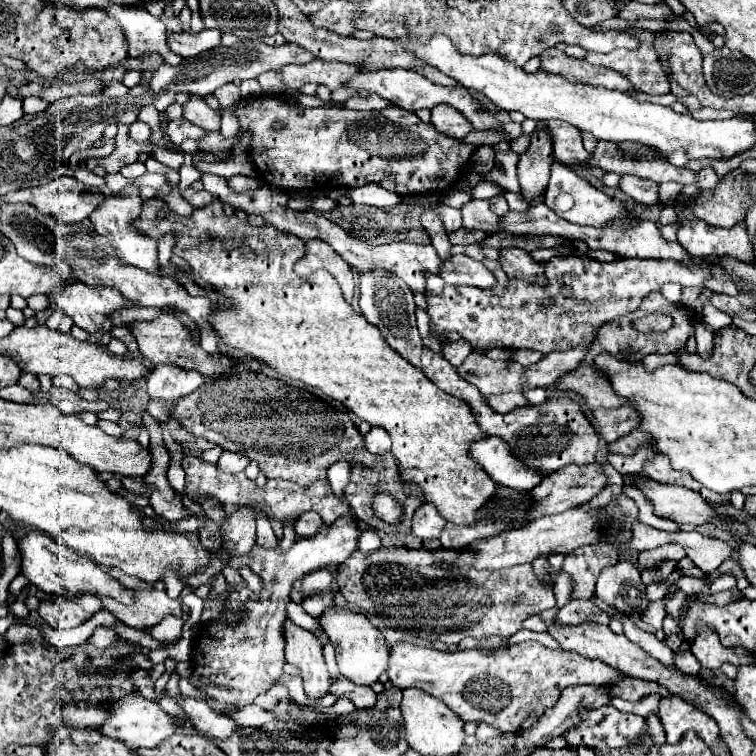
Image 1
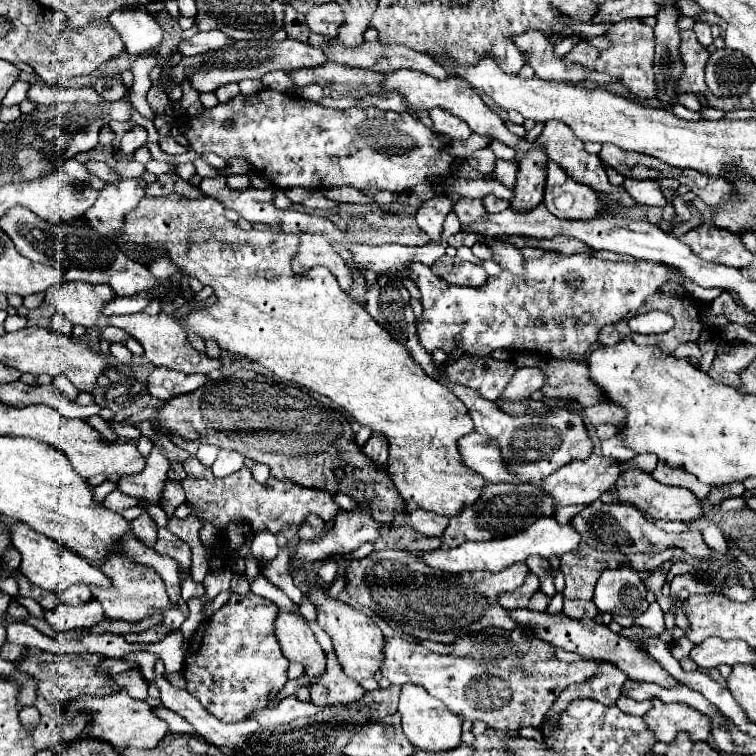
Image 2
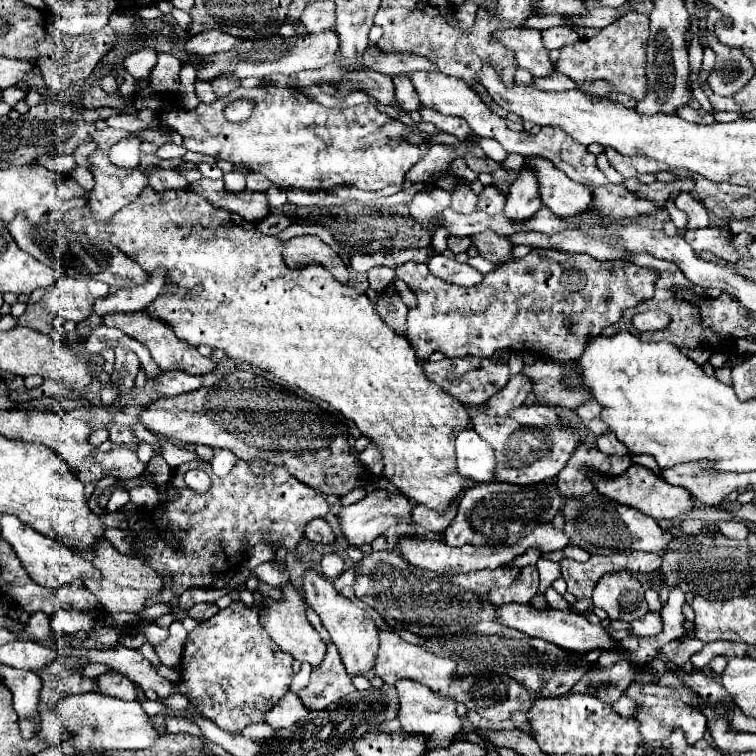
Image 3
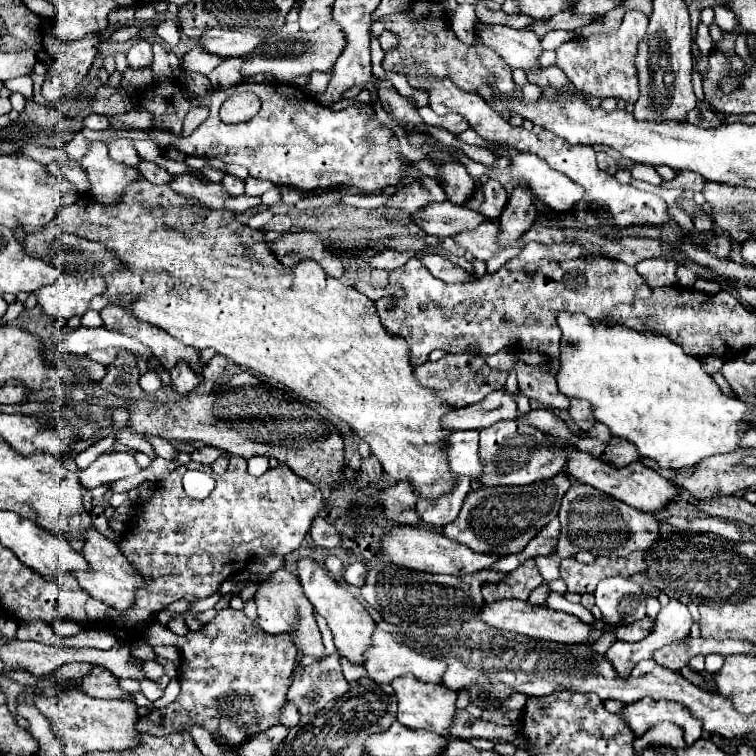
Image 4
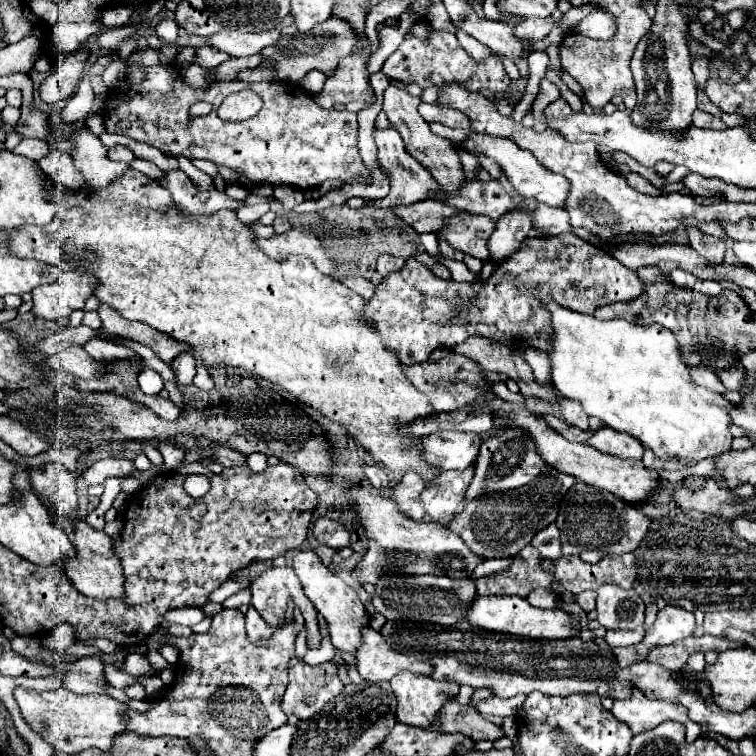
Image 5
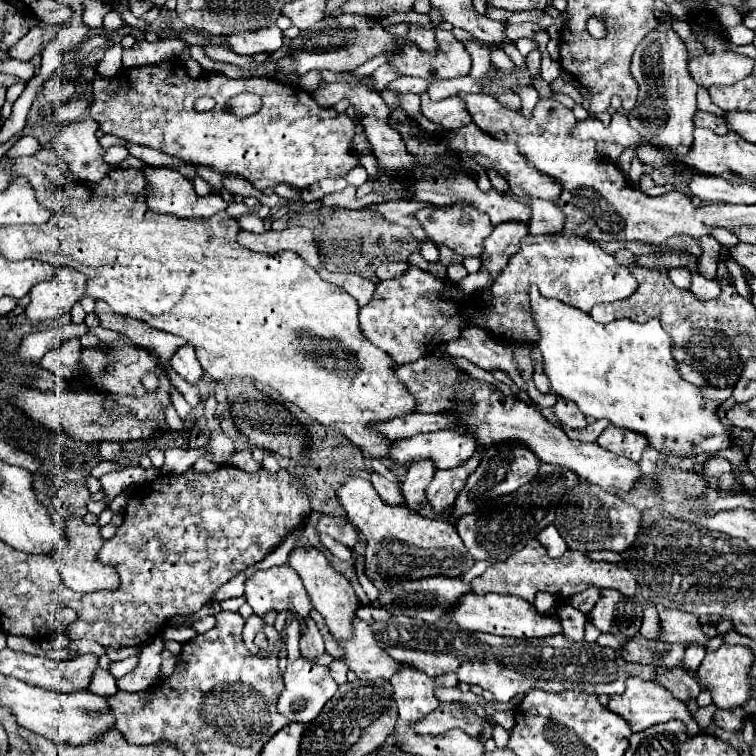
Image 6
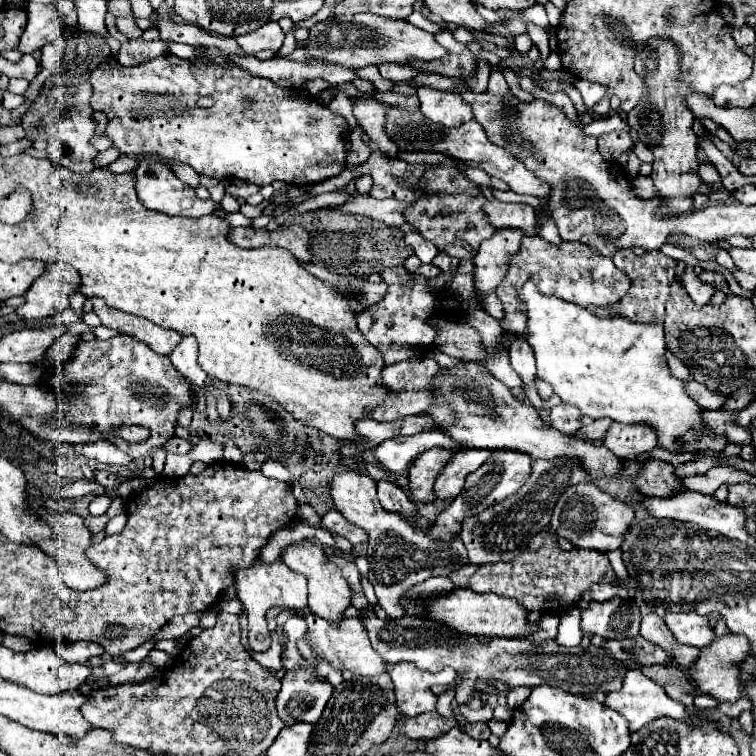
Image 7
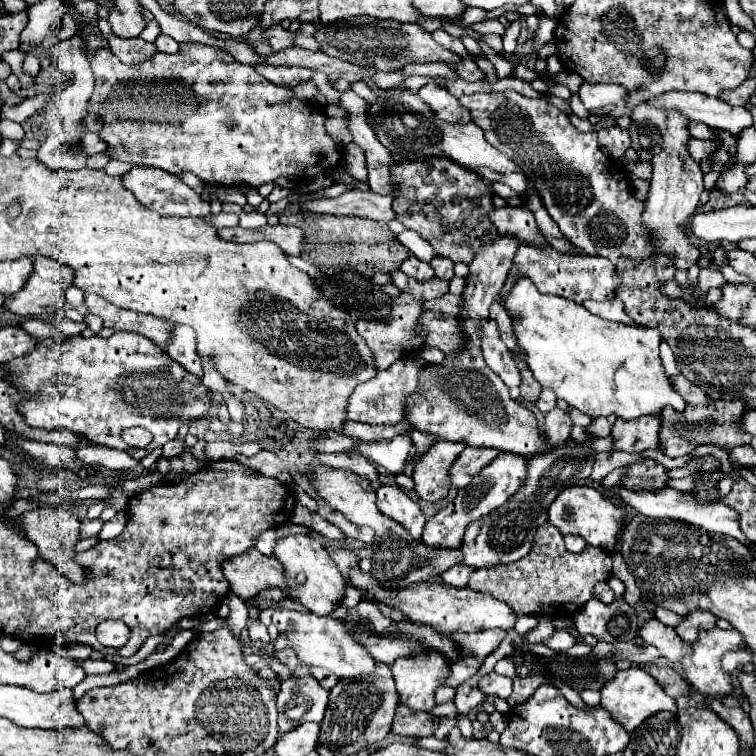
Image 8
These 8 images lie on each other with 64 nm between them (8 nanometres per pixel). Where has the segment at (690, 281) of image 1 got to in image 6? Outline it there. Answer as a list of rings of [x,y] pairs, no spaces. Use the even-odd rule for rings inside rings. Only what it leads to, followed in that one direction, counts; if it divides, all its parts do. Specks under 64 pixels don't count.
[[[528,234],[522,240],[520,252],[516,252],[512,260],[508,260],[508,266],[502,270],[502,274],[490,284],[494,312],[488,314],[484,328],[504,340],[534,344],[538,340],[538,332],[528,306],[528,286],[532,284],[538,286],[542,296],[572,304],[584,312],[590,312],[596,304],[622,300],[630,296],[638,286],[628,268],[616,264],[610,254],[602,252],[588,240],[576,236],[564,238],[560,234],[554,238]],[[410,266],[404,276],[378,284],[374,300],[360,308],[360,330],[364,330],[364,336],[372,344],[388,352],[394,364],[414,362],[428,356],[438,344],[458,338],[466,320],[474,324],[472,316],[464,312],[470,304],[462,306],[462,300],[466,296],[456,286],[444,284],[440,278]]]

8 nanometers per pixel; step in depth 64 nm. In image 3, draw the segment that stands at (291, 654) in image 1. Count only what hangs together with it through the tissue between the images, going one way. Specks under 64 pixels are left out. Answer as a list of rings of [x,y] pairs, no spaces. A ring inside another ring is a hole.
[[[288,582],[284,588],[282,588],[282,600],[274,600],[270,596],[260,596],[260,602],[262,602],[262,610],[260,610],[260,624],[264,626],[264,630],[270,634],[270,638],[284,650],[284,652],[290,652],[296,660],[300,662],[310,662],[312,666],[314,664],[320,664],[324,654],[326,654],[326,644],[322,642],[322,638],[318,636],[316,628],[310,624],[308,616],[306,616],[306,602],[302,598],[302,592],[292,584]]]

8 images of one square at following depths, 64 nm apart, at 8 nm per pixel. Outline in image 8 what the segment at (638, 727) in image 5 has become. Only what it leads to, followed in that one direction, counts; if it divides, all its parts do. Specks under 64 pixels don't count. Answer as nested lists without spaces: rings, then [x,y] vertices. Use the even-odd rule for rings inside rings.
[[[628,668],[628,670],[620,670],[616,672],[614,680],[604,682],[604,686],[600,688],[600,706],[604,706],[604,710],[612,712],[614,720],[620,720],[620,724],[624,724],[626,732],[632,732],[634,728],[638,728],[648,716],[668,710],[668,712],[676,712],[676,702],[674,698],[670,698],[664,688],[658,684],[658,680],[654,680],[654,676],[650,676],[646,670],[642,668]]]

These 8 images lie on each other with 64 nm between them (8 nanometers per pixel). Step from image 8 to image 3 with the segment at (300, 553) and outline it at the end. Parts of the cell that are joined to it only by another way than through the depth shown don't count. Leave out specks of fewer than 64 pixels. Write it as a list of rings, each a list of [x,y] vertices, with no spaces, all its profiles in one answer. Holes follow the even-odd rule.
[[[316,570],[304,572],[302,588],[304,588],[304,600],[322,618],[326,630],[330,632],[332,642],[336,644],[348,674],[362,674],[366,670],[372,670],[376,652],[378,652],[378,634],[376,634],[378,626],[372,622],[372,618],[366,614],[366,610],[362,610],[352,600],[348,600],[346,596],[336,592],[334,584],[330,580],[326,580],[322,574],[318,574]]]

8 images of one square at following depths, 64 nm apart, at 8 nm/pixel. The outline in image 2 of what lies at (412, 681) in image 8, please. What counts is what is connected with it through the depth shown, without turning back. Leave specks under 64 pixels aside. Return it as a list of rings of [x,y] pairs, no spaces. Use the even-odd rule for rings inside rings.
[[[404,684],[402,694],[400,694],[400,706],[398,714],[402,716],[402,730],[406,738],[420,750],[424,752],[440,752],[440,750],[450,750],[460,744],[460,734],[462,734],[462,720],[440,700],[434,696],[428,696],[424,688],[416,684]]]

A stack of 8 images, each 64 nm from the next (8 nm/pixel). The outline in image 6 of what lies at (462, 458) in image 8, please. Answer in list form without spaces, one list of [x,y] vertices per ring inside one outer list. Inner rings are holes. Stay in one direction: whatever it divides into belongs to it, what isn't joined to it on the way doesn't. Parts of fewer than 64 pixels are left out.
[[[482,448],[476,450],[476,456],[472,456],[472,460],[466,460],[464,464],[460,464],[460,468],[436,472],[434,480],[426,490],[428,500],[436,512],[444,512],[444,508],[454,504],[458,492],[464,488],[468,474],[472,474],[476,470],[476,464],[480,464],[480,456],[484,456]]]

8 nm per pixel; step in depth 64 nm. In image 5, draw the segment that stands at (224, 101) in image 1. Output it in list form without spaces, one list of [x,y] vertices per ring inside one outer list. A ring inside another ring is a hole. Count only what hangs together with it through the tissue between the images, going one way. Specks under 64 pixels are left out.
[[[260,54],[250,56],[250,58],[230,58],[228,62],[224,62],[224,64],[220,64],[220,66],[216,68],[214,78],[216,78],[216,80],[226,80],[226,78],[232,80],[232,78],[236,78],[236,72],[238,72],[240,68],[256,68],[262,60],[264,60],[264,58],[262,58]]]

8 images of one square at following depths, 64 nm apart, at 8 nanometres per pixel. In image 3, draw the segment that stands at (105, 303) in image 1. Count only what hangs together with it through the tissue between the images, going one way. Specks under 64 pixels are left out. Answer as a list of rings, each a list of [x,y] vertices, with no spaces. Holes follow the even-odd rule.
[[[66,276],[48,288],[42,302],[54,316],[82,322],[92,312],[94,300],[104,298],[108,294],[110,294],[110,286],[104,282],[92,278],[76,280]]]

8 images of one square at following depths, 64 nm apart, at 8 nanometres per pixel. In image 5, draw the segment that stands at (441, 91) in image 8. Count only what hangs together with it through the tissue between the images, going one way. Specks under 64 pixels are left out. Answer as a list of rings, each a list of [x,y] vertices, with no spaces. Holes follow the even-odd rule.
[[[420,102],[418,112],[426,122],[440,122],[450,128],[470,128],[468,116],[464,116],[462,112],[456,112],[456,108],[448,108],[444,104]]]

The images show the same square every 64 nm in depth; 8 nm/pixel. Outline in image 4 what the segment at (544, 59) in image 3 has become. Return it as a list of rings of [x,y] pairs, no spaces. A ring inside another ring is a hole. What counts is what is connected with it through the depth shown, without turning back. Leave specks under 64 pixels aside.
[[[476,22],[472,32],[482,44],[496,50],[508,66],[536,70],[536,58],[542,54],[542,46],[532,30],[514,30],[510,26]]]

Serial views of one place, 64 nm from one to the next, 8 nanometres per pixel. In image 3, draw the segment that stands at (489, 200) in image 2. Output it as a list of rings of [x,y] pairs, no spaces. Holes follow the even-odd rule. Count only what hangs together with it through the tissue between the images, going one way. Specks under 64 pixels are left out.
[[[488,184],[478,196],[478,210],[484,210],[488,214],[500,214],[502,208],[504,208],[504,194],[494,184]]]

